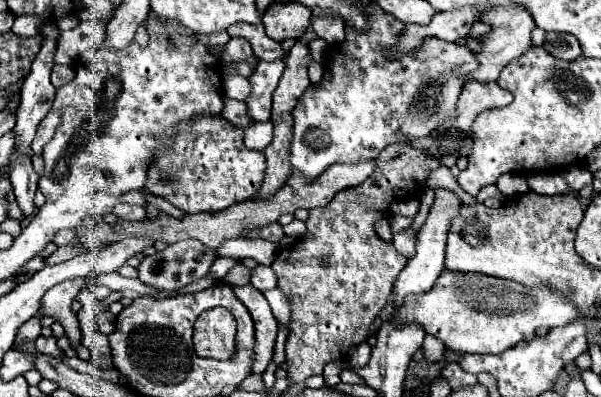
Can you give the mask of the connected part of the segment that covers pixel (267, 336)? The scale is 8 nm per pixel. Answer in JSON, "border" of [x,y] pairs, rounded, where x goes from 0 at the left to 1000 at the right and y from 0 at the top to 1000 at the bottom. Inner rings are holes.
{"border":[[[418,715],[391,720],[391,741],[411,771],[411,781],[418,786],[418,801],[424,811],[424,872],[421,872],[418,942],[434,952],[454,902],[454,872],[458,872],[458,851],[461,851],[461,806],[451,786],[448,761],[441,756],[441,746]]]}

